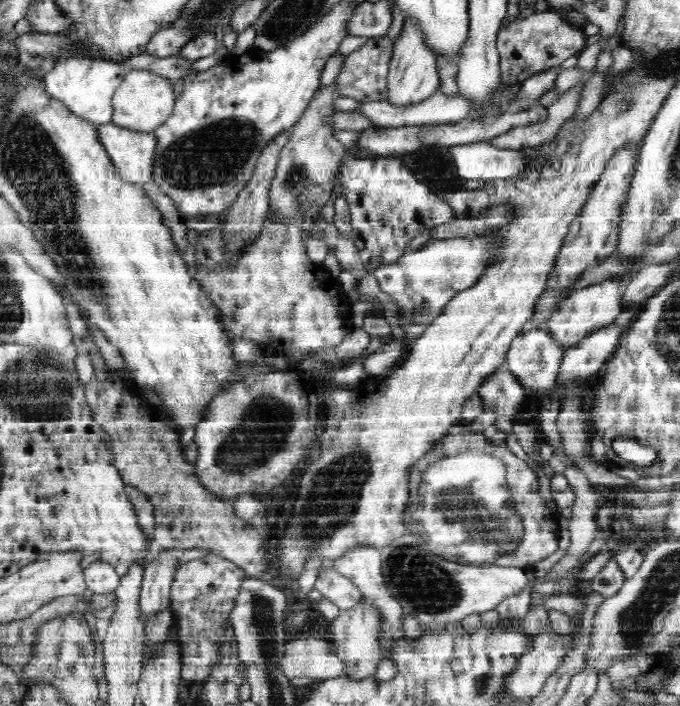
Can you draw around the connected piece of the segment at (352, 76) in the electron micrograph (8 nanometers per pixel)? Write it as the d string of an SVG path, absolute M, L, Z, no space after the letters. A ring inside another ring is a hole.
M387 35L367 39L364 46L345 56L341 71L333 86L342 97L348 96L354 100L366 102L384 101L387 100L387 74L395 40Z

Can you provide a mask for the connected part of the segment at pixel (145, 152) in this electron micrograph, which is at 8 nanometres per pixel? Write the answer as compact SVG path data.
M108 123L97 126L96 133L126 182L143 185L154 181L152 166L157 142L153 132L144 133Z

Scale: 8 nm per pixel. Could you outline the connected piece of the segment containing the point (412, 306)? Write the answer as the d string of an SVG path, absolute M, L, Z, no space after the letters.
M491 237L433 239L419 249L405 252L396 262L373 270L380 288L399 306L400 315L414 324L430 324L442 314L448 302L480 278L495 261Z

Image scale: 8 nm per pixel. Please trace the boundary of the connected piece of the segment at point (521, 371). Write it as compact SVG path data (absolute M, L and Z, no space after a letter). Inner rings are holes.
M536 328L522 332L511 342L505 358L505 367L514 374L520 385L529 395L542 393L556 388L556 378L564 350L549 336L546 328Z

